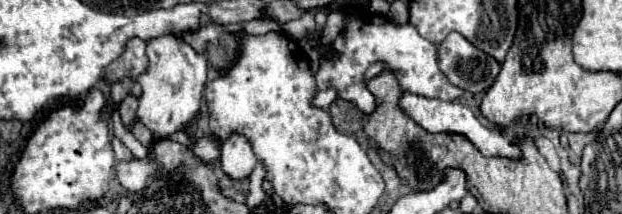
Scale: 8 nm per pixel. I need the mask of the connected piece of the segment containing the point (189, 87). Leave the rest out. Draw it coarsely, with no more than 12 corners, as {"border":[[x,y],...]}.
{"border":[[181,35],[147,41],[137,119],[155,139],[201,107],[209,61]]}

